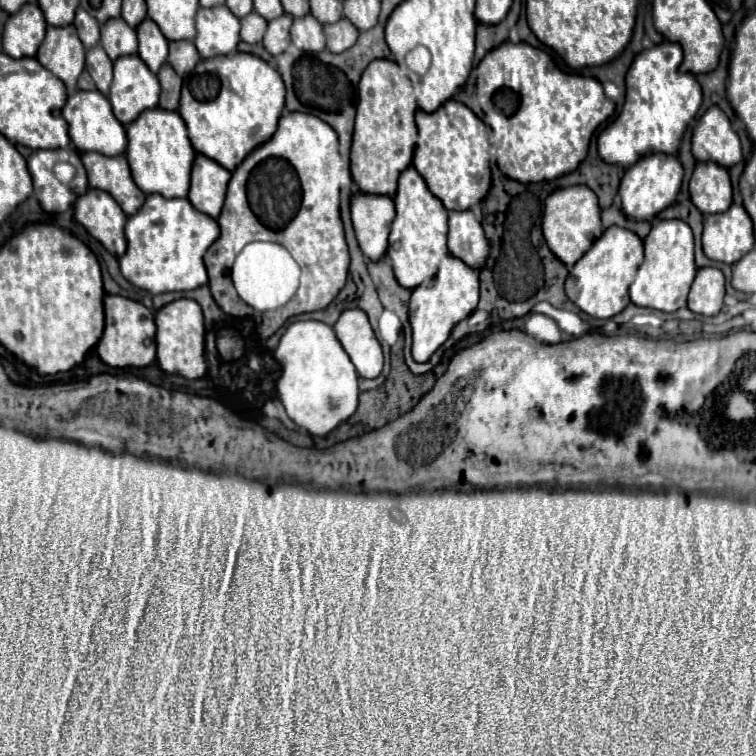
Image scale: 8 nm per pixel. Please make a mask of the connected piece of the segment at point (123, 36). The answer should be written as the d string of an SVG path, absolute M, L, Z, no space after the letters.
M112 18L102 26L100 44L112 62L120 56L136 54L136 30L130 28L122 18Z

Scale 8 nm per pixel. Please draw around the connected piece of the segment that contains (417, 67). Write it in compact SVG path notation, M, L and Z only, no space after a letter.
M419 47L410 53L410 70L417 75L424 75L428 71L431 54L425 47Z

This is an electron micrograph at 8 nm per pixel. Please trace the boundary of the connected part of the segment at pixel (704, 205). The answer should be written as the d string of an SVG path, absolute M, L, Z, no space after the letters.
M698 162L690 178L690 198L702 214L726 212L732 204L732 184L726 168L712 162Z

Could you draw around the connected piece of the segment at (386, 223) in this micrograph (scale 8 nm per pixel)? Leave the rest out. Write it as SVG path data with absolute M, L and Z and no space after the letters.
M356 194L352 198L352 226L358 246L370 260L380 260L388 248L388 228L392 224L392 198L374 194Z

